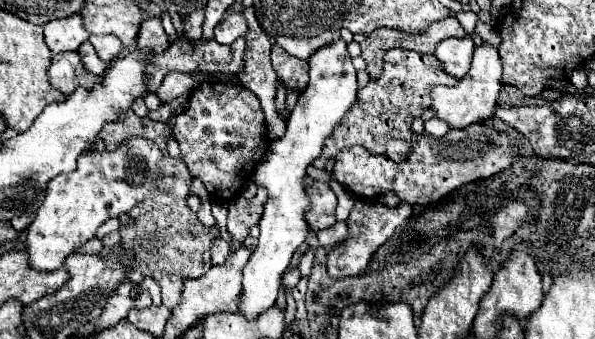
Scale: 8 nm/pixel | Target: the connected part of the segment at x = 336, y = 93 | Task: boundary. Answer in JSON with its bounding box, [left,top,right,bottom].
[238,38,358,320]

